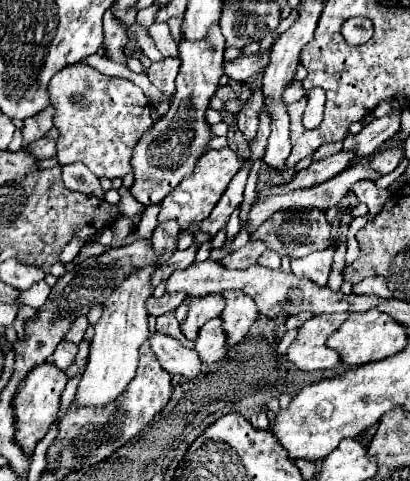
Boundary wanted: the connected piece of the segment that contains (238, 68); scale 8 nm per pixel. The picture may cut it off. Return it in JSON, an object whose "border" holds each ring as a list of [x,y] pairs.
{"border":[[[269,50],[263,54],[251,54],[251,56],[239,56],[233,62],[225,62],[225,74],[237,82],[245,82],[247,78],[259,74],[269,64]]]}

